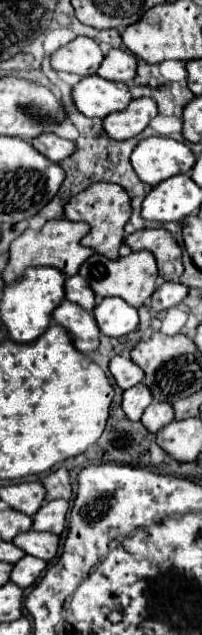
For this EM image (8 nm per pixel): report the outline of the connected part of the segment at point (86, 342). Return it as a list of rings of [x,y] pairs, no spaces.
[[[62,301],[54,313],[52,313],[54,323],[64,327],[72,339],[72,345],[80,353],[92,353],[98,347],[100,331],[98,325],[94,323],[92,313],[82,309],[80,305],[74,305],[70,301]]]

